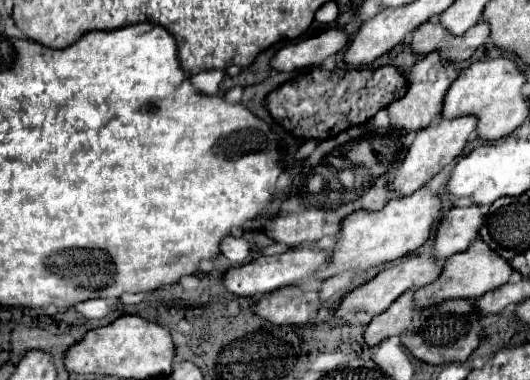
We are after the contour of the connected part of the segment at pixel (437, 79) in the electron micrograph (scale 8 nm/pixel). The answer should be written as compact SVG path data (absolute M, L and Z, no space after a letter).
M432 51L428 55L424 55L410 71L408 75L408 93L394 101L388 107L392 125L402 127L402 129L422 129L424 125L434 123L436 119L440 119L440 111L442 111L442 103L444 103L444 95L450 87L450 77L448 77L448 69L454 67L452 61L444 61L440 51Z

